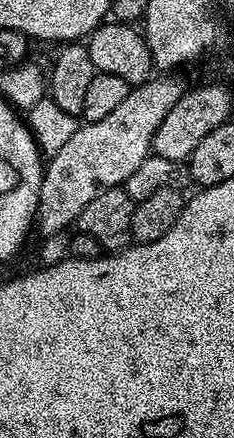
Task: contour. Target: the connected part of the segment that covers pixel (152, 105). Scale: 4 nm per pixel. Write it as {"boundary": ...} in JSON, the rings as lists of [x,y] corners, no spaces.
{"boundary":[[[157,74],[147,82],[132,85],[127,98],[123,98],[123,103],[113,113],[99,118],[99,122],[82,123],[75,134],[71,134],[71,139],[48,157],[38,192],[35,221],[36,231],[41,231],[42,237],[66,231],[91,198],[108,188],[122,187],[150,156],[153,135],[159,124],[187,89],[187,84],[176,80],[175,76]]]}

